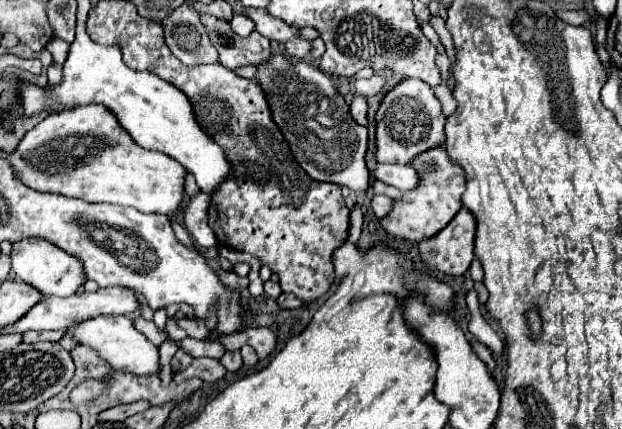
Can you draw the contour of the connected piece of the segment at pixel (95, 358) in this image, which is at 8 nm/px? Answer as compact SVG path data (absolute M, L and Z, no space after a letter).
M76 345L70 355L76 363L76 375L70 381L70 387L76 387L84 379L108 379L108 375L112 375L110 367L102 361L100 355L96 355L96 351L92 351L92 347Z

